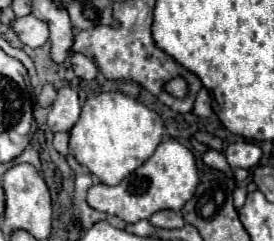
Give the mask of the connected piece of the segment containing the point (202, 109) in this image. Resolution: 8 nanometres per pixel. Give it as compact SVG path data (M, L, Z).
M204 87L200 89L200 93L198 93L196 101L194 101L192 113L194 113L196 117L210 117L210 115L212 115L212 99L210 99L208 89L204 89Z

